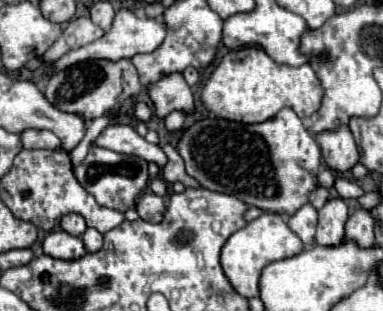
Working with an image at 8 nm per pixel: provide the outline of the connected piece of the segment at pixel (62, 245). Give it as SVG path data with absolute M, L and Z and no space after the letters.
M64 230L50 232L42 244L44 254L60 260L76 260L86 254L86 248L78 236L72 236Z

